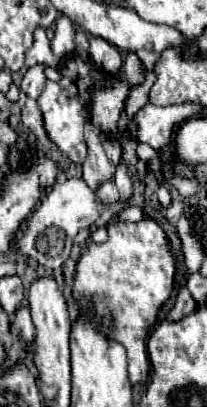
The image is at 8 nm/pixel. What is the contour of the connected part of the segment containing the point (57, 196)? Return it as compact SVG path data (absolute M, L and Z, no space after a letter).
M77 177L65 179L63 183L57 183L51 193L45 195L45 199L43 199L41 205L39 205L39 209L37 209L37 211L31 215L31 219L27 221L25 231L17 237L17 245L19 245L19 249L21 249L23 255L27 255L27 257L39 261L41 265L45 265L45 255L37 249L37 237L39 237L41 233L45 233L47 229L57 227L57 229L63 229L63 233L65 233L65 253L67 253L67 257L69 257L73 239L75 239L75 235L79 233L79 229L93 225L105 209L107 209L107 205L97 199L97 191L93 191L83 179L77 179Z

